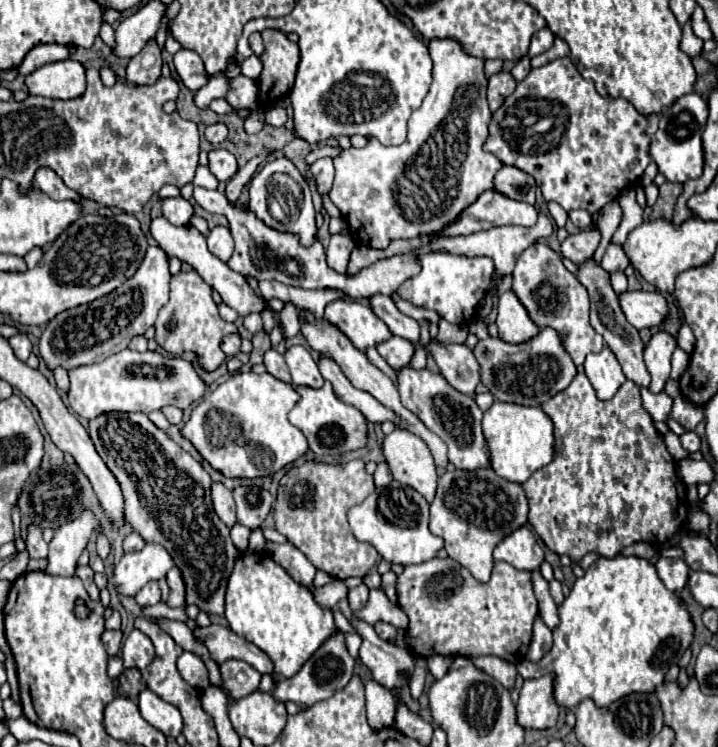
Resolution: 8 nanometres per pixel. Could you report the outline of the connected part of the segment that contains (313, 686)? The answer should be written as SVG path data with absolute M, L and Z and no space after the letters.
M336 633L332 635L306 663L304 667L294 675L294 677L280 677L276 681L276 687L272 691L274 699L280 701L280 703L298 703L298 705L304 705L304 707L310 707L318 701L324 701L328 697L332 697L332 693L344 689L344 685L352 679L354 675L354 667L356 667L356 661L350 657L346 645L344 645L344 637L342 633Z

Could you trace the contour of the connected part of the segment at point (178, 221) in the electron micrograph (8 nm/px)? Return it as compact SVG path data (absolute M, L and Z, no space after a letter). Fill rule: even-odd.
M166 197L162 199L162 215L172 225L188 225L194 209L184 197Z

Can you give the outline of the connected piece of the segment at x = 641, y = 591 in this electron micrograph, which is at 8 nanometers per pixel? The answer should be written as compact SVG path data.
M600 557L588 567L582 579L576 579L570 595L558 605L558 617L560 623L552 631L552 649L538 663L524 659L516 669L524 679L554 673L554 701L558 701L560 709L572 709L584 699L592 699L596 707L608 707L630 693L652 693L664 681L670 665L680 661L680 655L684 655L694 637L686 603L682 603L676 593L668 591L656 575L654 565L640 557Z

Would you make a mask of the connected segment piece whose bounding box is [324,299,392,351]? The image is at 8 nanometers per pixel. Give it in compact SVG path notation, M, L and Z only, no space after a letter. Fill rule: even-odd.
M336 299L326 305L324 317L328 317L328 321L332 321L332 325L336 325L360 351L392 337L388 325L360 301Z

